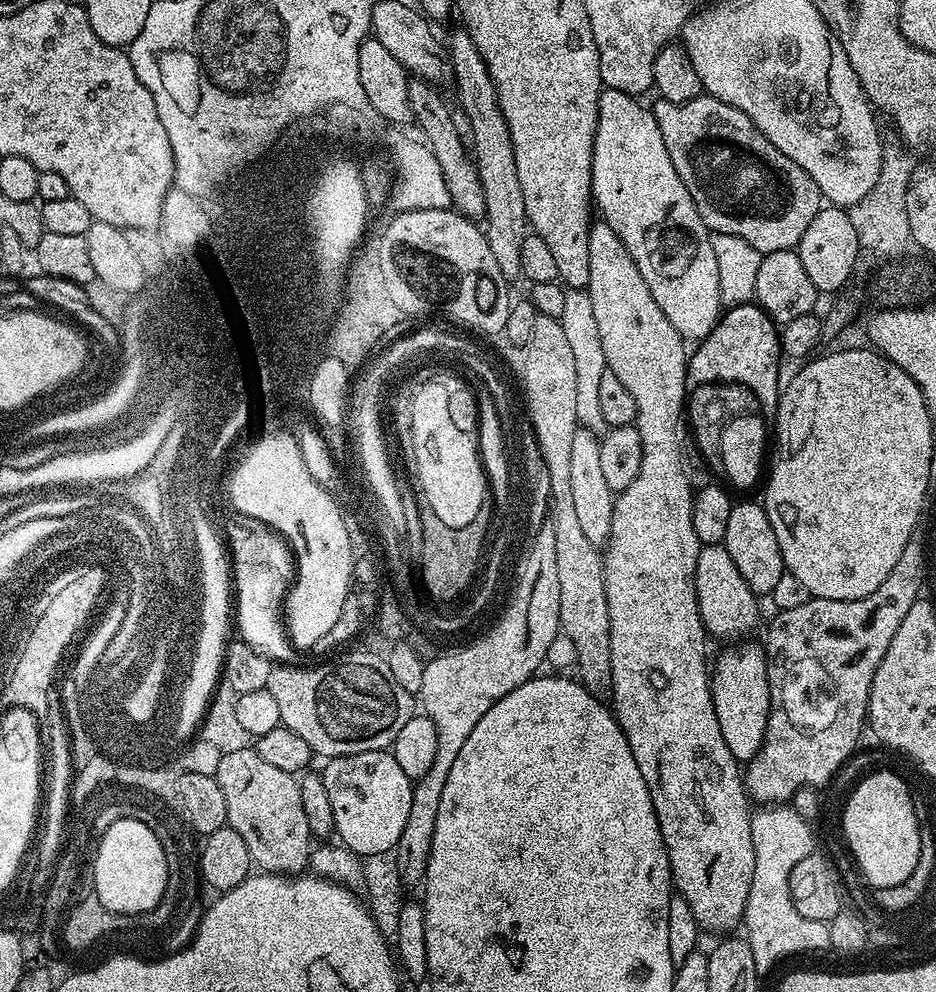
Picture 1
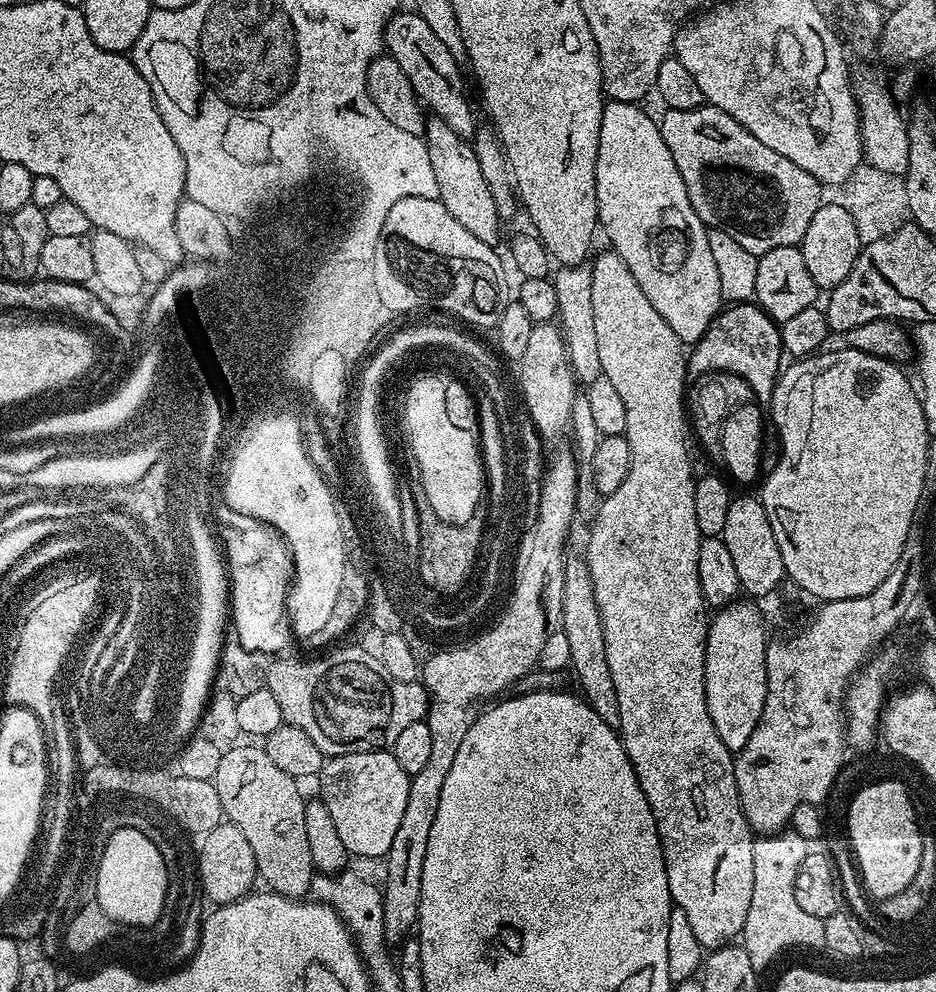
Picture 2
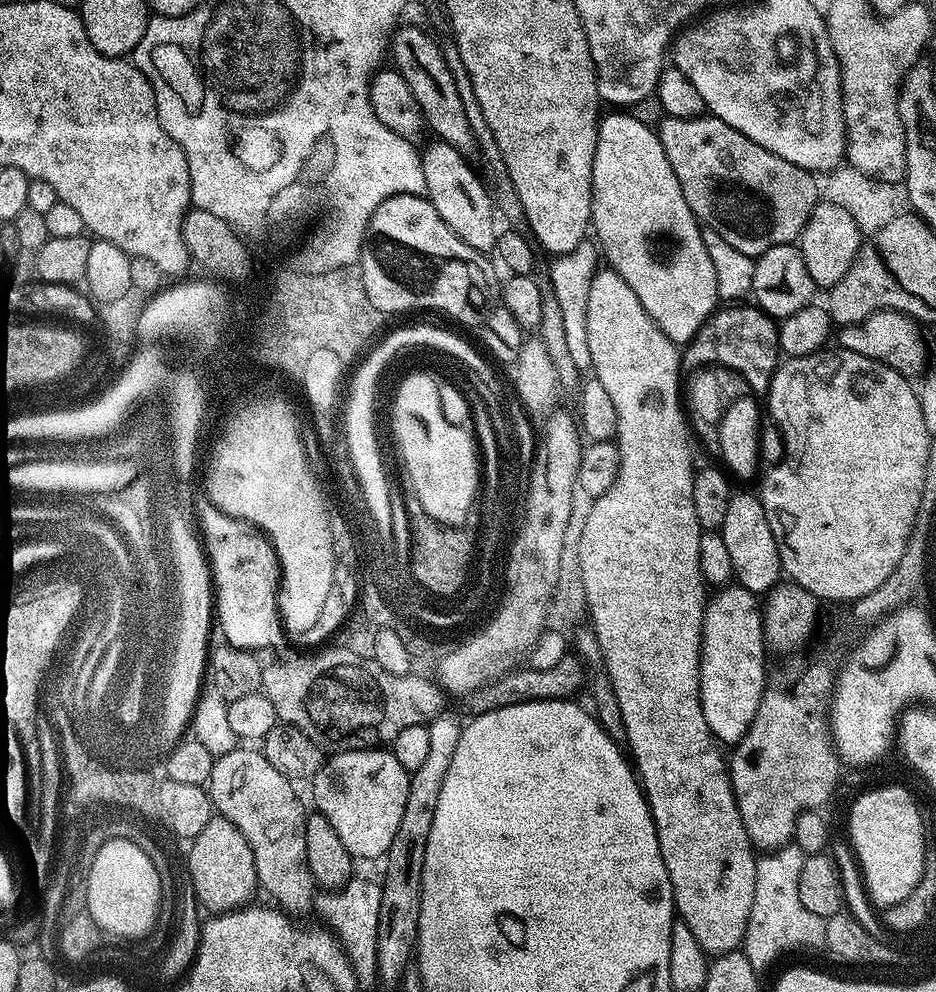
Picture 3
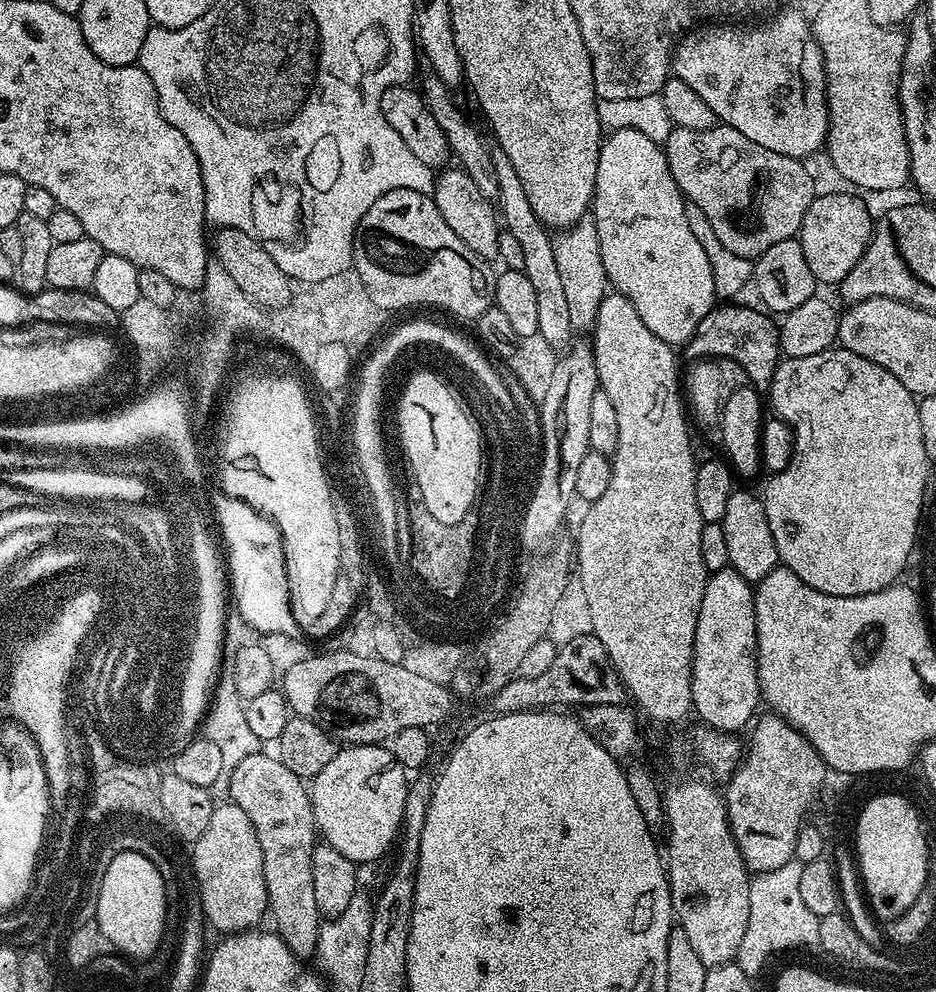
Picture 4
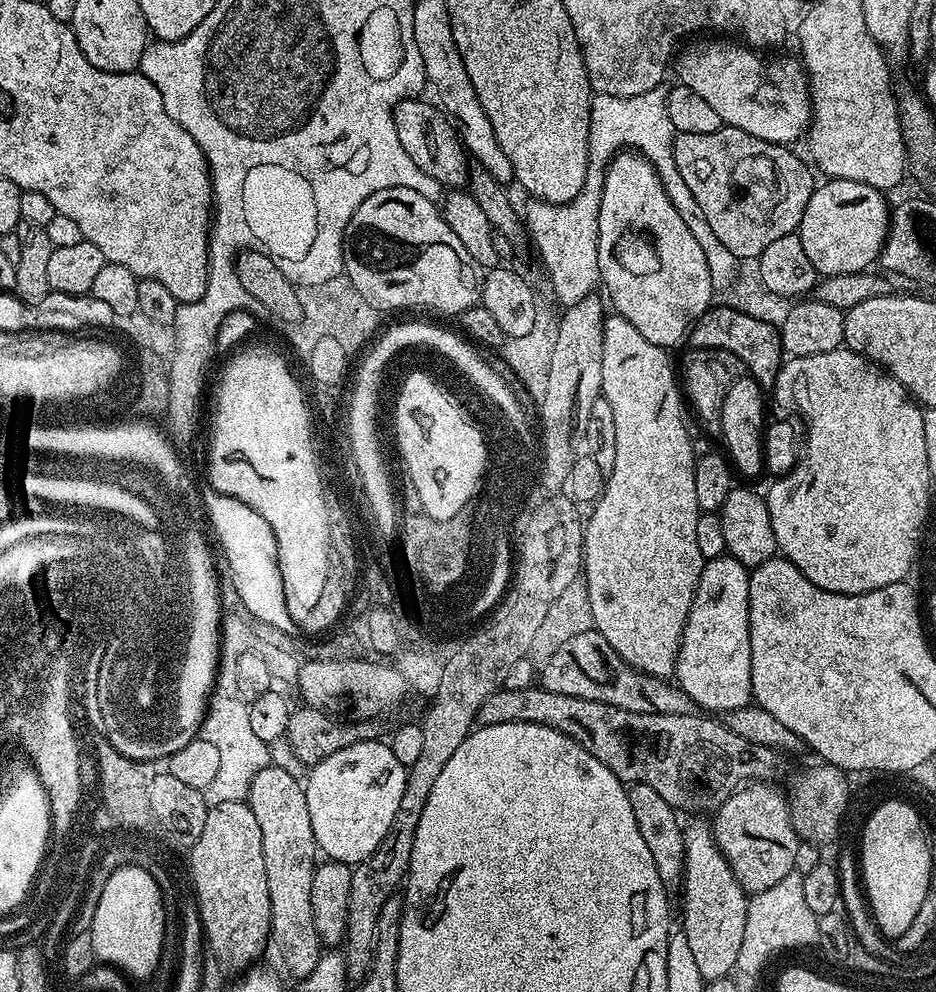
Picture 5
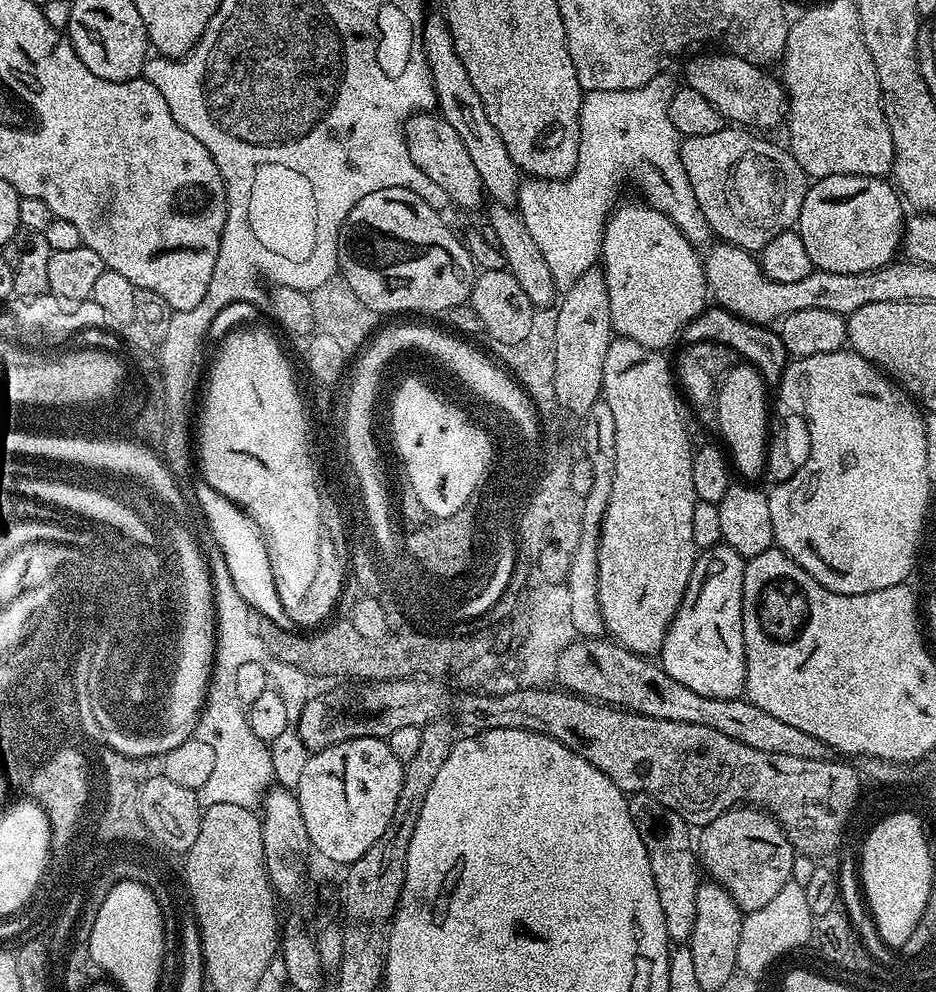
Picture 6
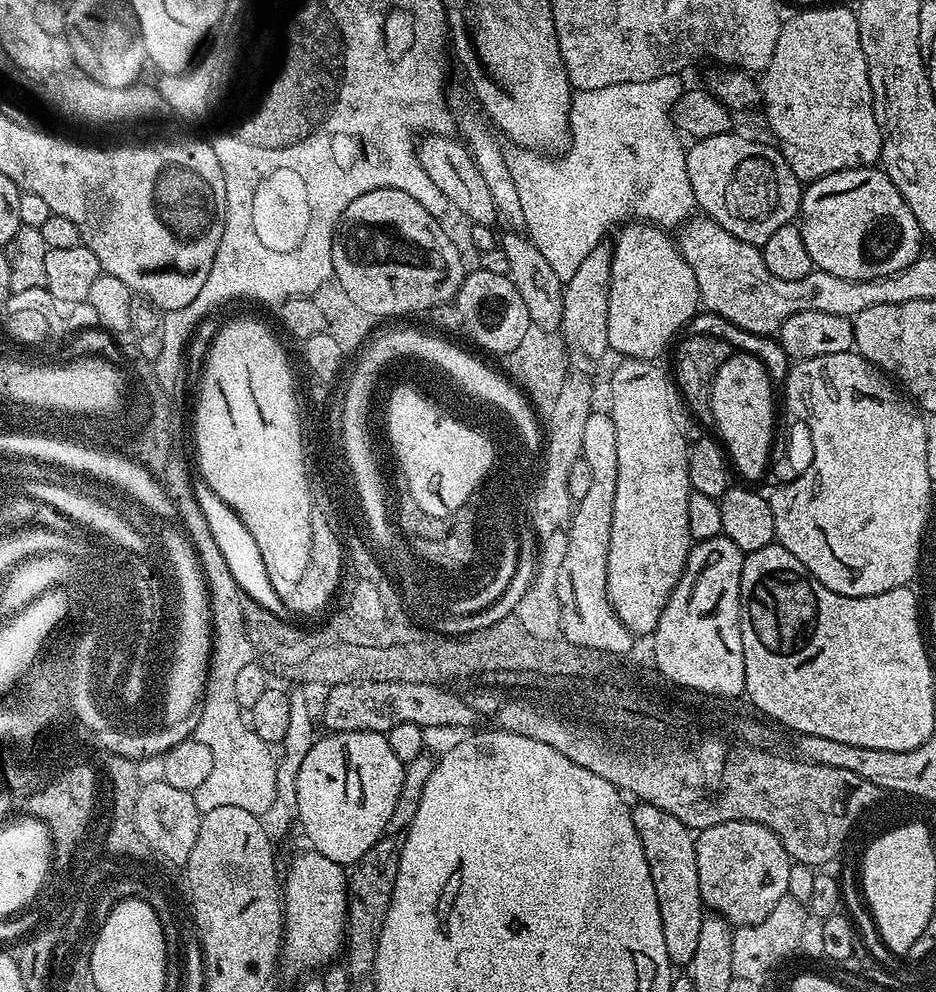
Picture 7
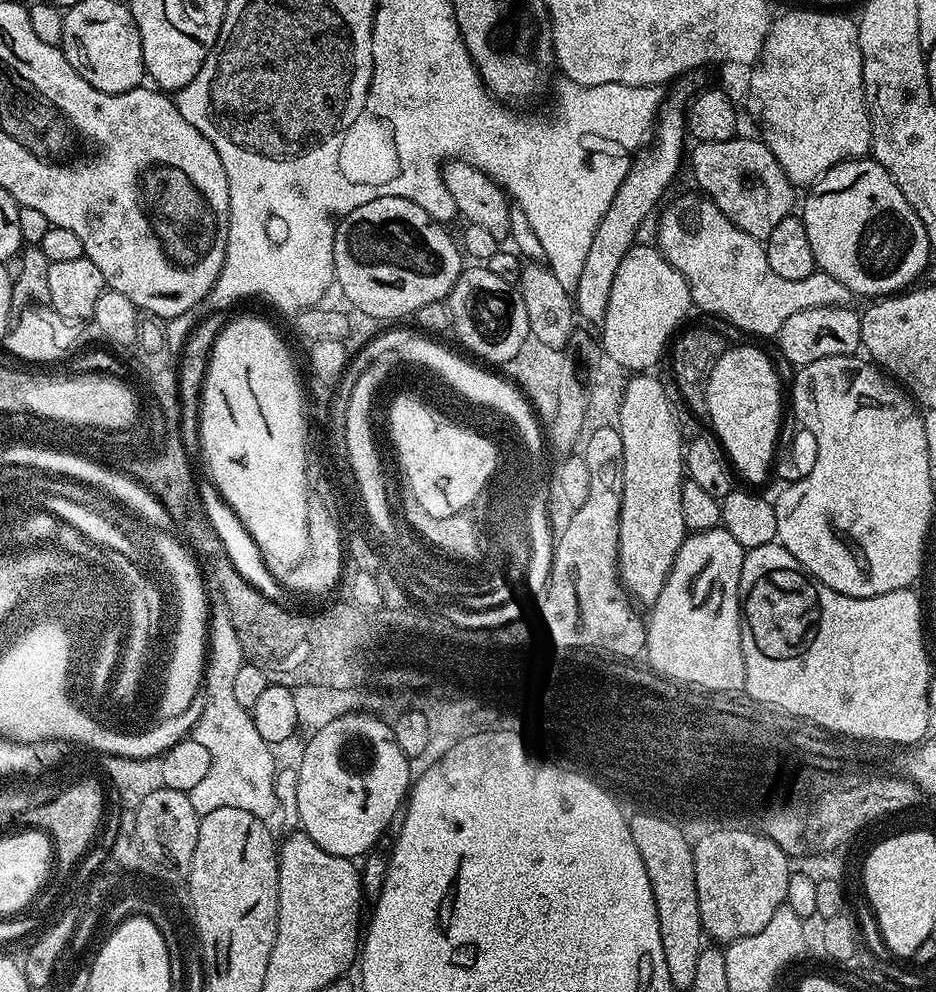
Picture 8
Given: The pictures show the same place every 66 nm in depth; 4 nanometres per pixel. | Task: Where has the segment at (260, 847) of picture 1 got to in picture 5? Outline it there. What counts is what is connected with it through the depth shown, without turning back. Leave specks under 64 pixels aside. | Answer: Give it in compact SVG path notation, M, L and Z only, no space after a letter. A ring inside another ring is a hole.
M263 768L254 778L248 791L248 803L258 818L262 829L262 854L266 862L266 890L270 890L271 947L280 951L282 968L297 975L310 974L318 964L322 945L318 930L314 930L314 909L310 906L310 886L318 863L318 849L314 838L314 826L310 826L310 809L306 806L303 783L280 768Z

